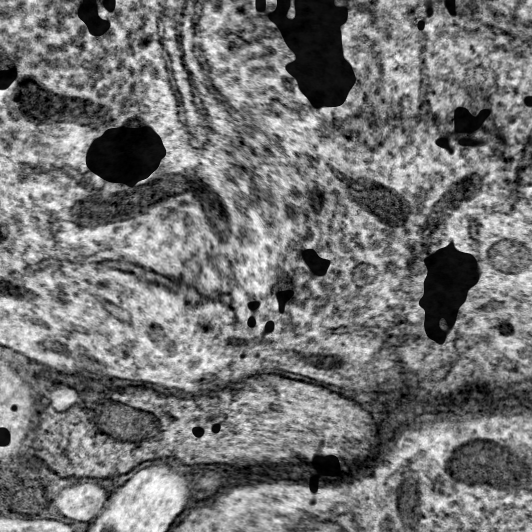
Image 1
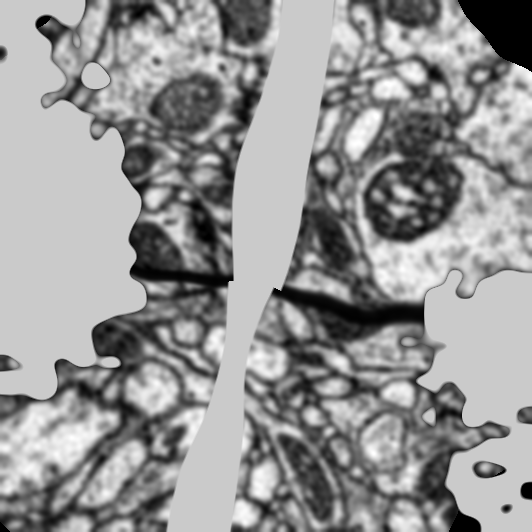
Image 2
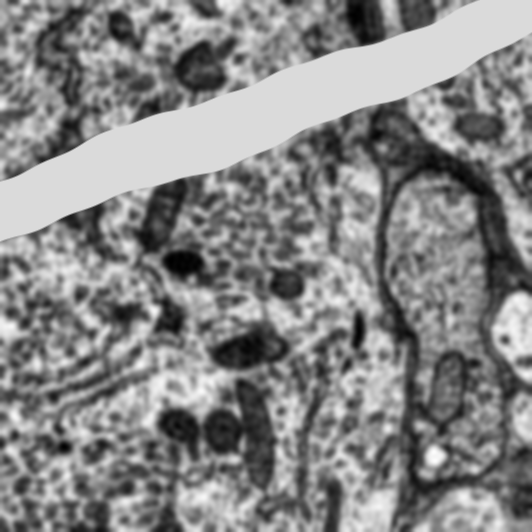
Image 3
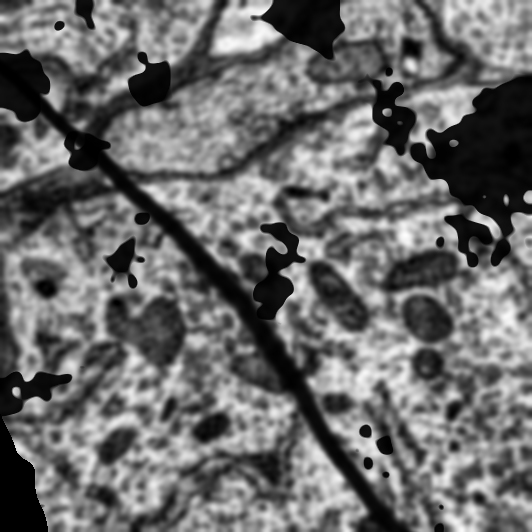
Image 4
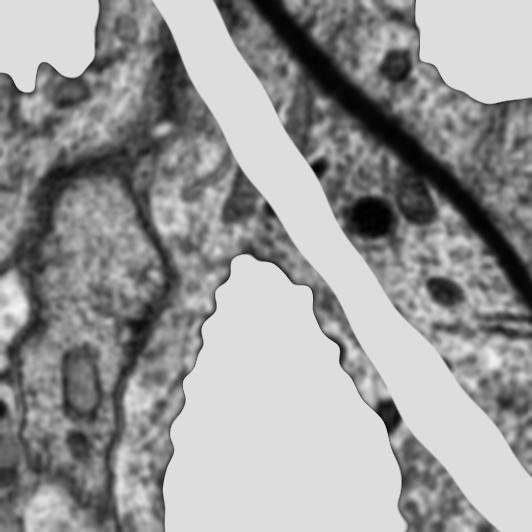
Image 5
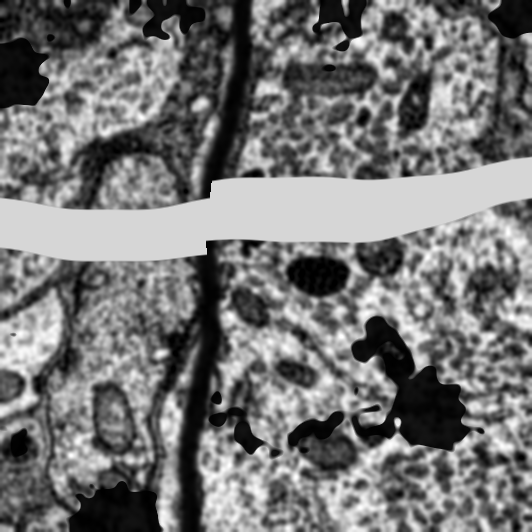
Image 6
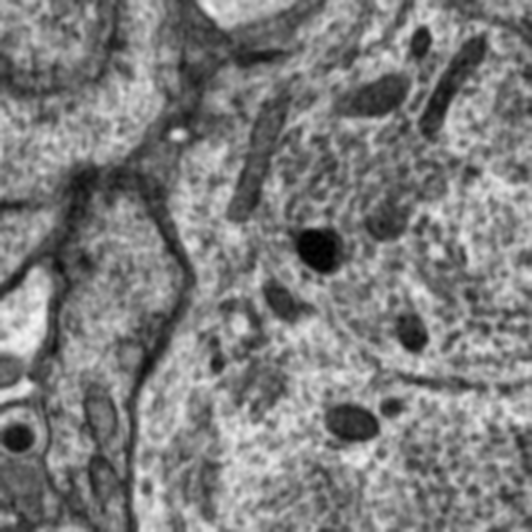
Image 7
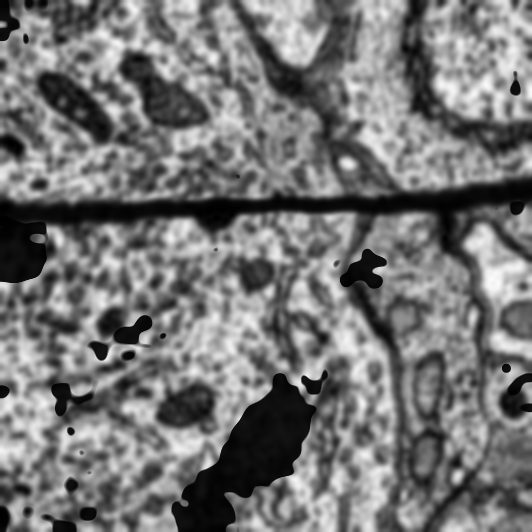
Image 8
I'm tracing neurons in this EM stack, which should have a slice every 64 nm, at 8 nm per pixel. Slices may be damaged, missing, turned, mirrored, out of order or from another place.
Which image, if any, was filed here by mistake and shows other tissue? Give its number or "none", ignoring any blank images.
2

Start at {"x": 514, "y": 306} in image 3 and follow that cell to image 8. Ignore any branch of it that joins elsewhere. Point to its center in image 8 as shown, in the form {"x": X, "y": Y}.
{"x": 530, "y": 321}

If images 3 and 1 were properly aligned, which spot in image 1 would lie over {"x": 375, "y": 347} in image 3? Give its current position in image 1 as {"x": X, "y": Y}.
{"x": 205, "y": 357}

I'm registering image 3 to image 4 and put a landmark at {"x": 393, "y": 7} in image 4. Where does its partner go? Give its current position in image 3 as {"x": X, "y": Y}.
{"x": 490, "y": 442}

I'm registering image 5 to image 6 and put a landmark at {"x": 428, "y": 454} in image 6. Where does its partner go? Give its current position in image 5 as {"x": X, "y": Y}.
{"x": 494, "y": 385}

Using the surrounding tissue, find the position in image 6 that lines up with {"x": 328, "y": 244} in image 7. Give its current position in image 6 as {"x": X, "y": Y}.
{"x": 321, "y": 271}

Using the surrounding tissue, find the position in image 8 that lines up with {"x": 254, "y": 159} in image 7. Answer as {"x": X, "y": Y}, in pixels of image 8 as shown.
{"x": 280, "y": 176}

